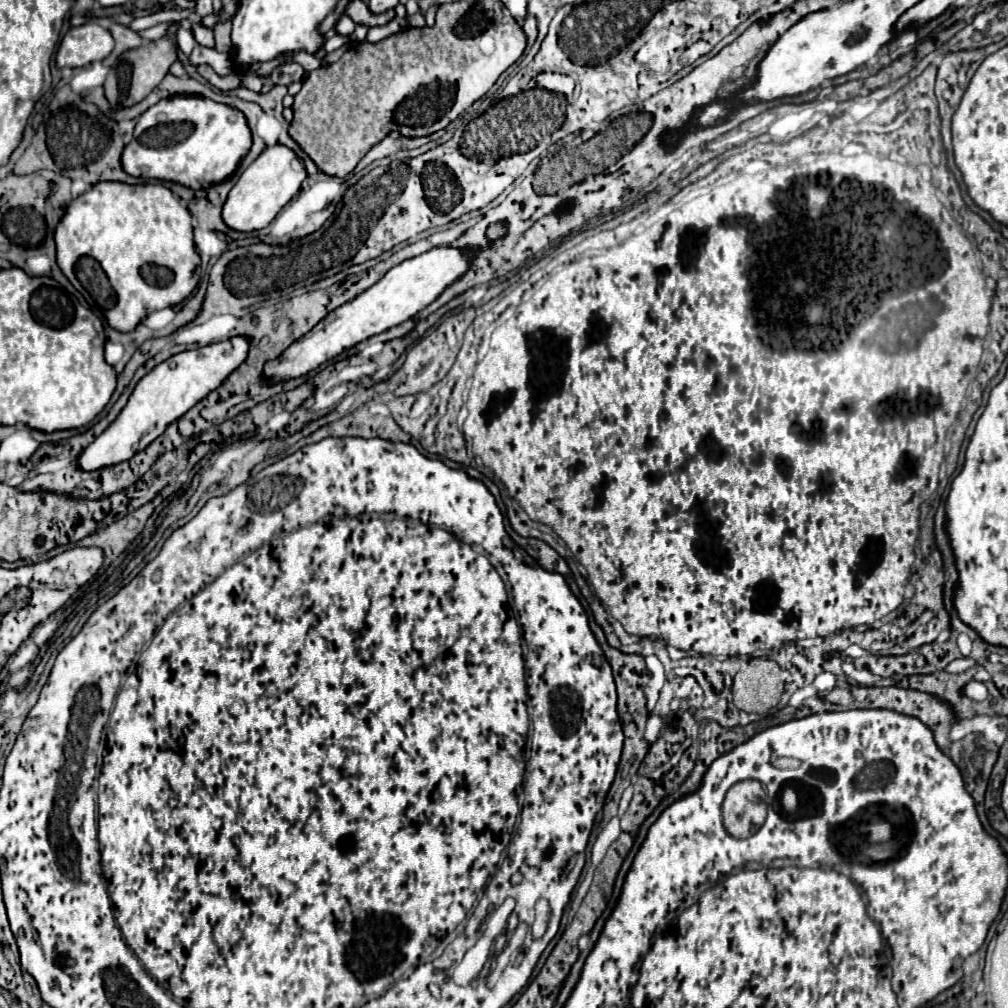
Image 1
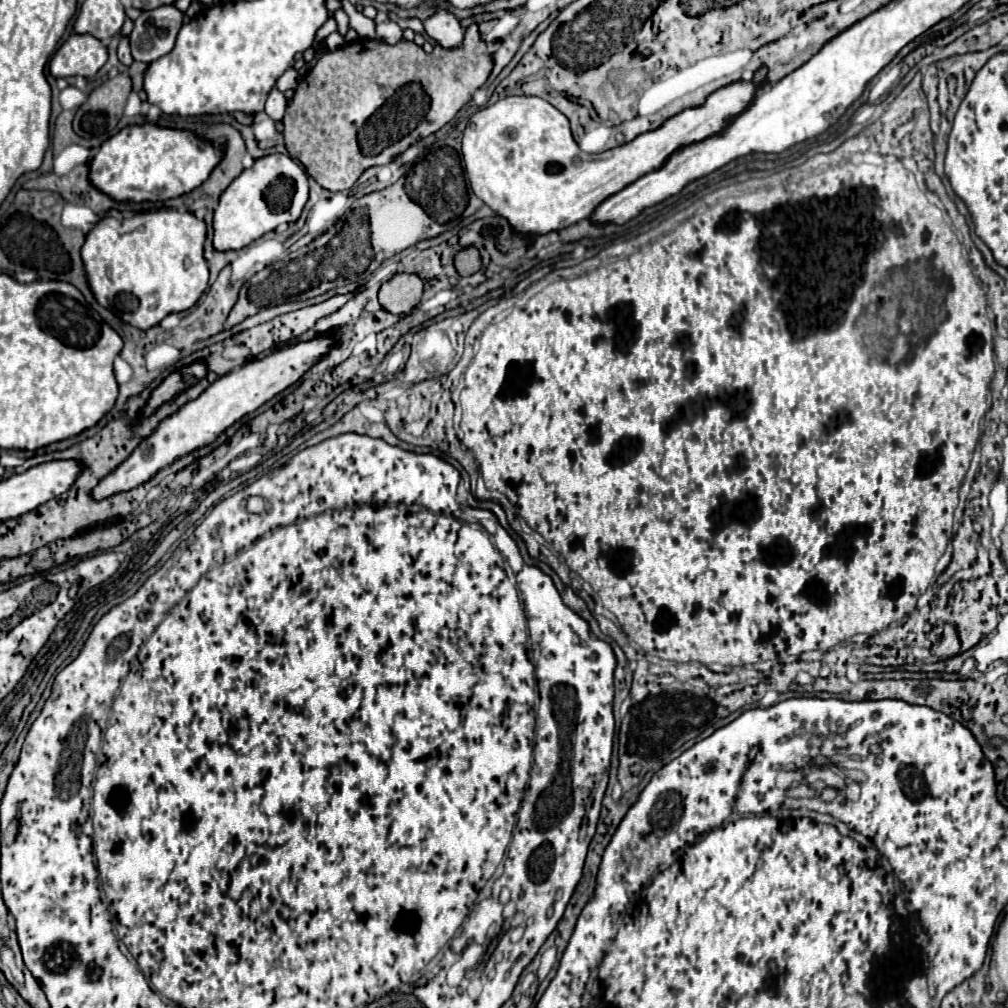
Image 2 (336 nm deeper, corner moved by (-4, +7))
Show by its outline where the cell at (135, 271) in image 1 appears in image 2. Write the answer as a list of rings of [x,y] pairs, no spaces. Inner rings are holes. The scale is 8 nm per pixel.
[[[172,208],[133,215],[131,219],[99,219],[81,249],[87,281],[99,305],[121,321],[151,329],[169,313],[191,309],[207,289],[209,273],[203,257],[205,221]]]

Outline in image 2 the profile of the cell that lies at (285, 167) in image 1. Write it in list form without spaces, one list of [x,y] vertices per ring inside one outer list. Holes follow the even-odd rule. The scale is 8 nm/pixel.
[[[273,153],[267,157],[261,157],[255,161],[255,165],[251,169],[245,169],[223,193],[219,199],[219,205],[215,209],[213,215],[213,229],[215,229],[215,237],[213,237],[213,247],[217,251],[229,251],[229,249],[243,249],[249,243],[257,241],[259,237],[263,237],[269,231],[275,231],[281,223],[295,223],[305,207],[309,199],[309,183],[307,183],[307,175],[305,171],[289,157],[289,155],[281,155],[281,153]]]

